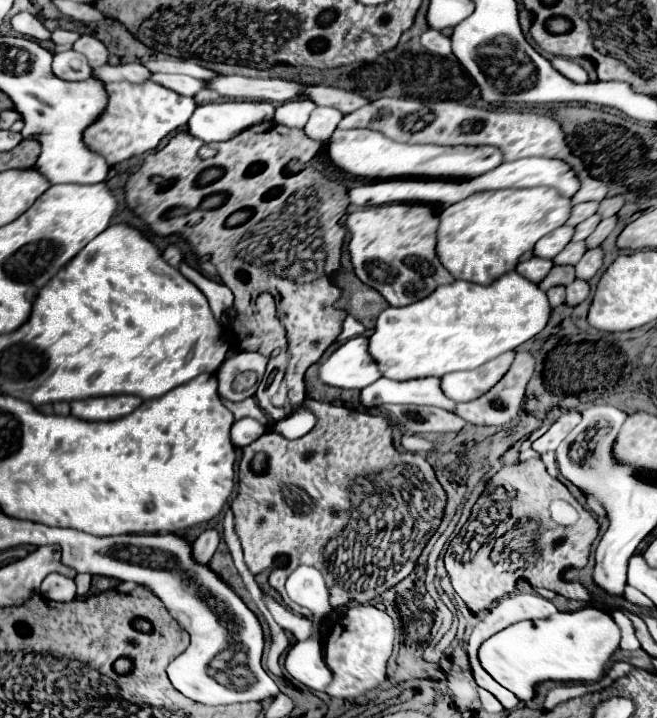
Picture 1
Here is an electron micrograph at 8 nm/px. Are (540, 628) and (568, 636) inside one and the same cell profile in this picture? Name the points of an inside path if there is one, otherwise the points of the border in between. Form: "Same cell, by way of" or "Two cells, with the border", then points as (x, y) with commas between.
Same cell, by way of (554, 636)

